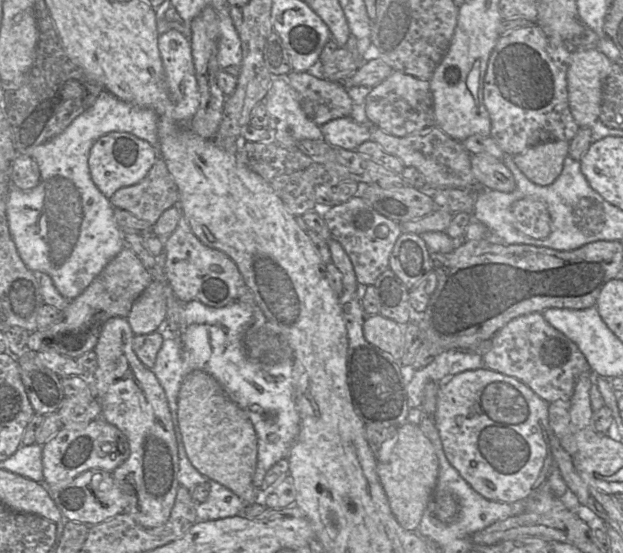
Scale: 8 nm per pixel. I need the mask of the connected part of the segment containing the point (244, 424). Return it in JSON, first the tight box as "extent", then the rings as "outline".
{"extent":[177,371,258,505],"outline":[[[193,371],[186,380],[192,397],[187,401],[179,392],[177,419],[191,464],[208,479],[235,493],[245,505],[255,503],[257,489],[253,485],[253,476],[257,466],[258,439],[250,419],[214,379],[206,379],[204,373]]]}

